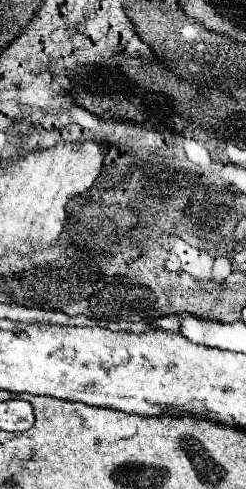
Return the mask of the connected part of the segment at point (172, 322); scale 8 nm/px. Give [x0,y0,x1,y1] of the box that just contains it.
[149,317,179,331]

